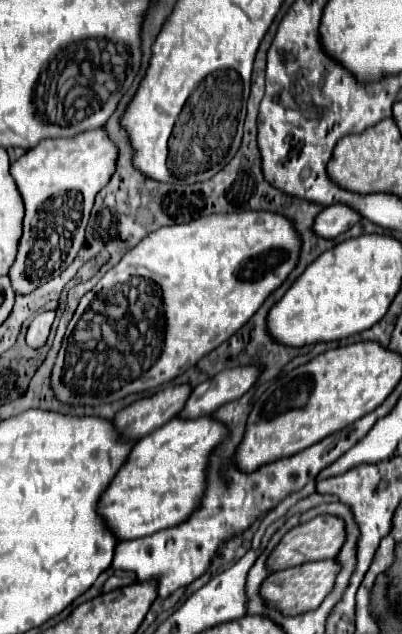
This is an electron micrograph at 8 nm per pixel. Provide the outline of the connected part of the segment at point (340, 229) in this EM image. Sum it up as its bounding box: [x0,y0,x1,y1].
[315,203,359,239]

